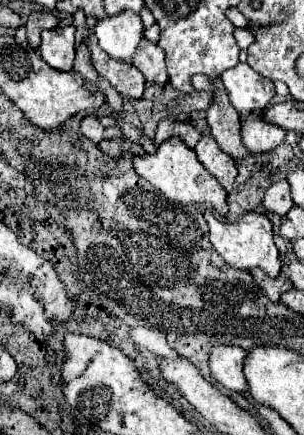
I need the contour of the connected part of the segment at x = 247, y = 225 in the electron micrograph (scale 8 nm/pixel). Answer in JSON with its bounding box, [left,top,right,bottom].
[205,211,281,277]

